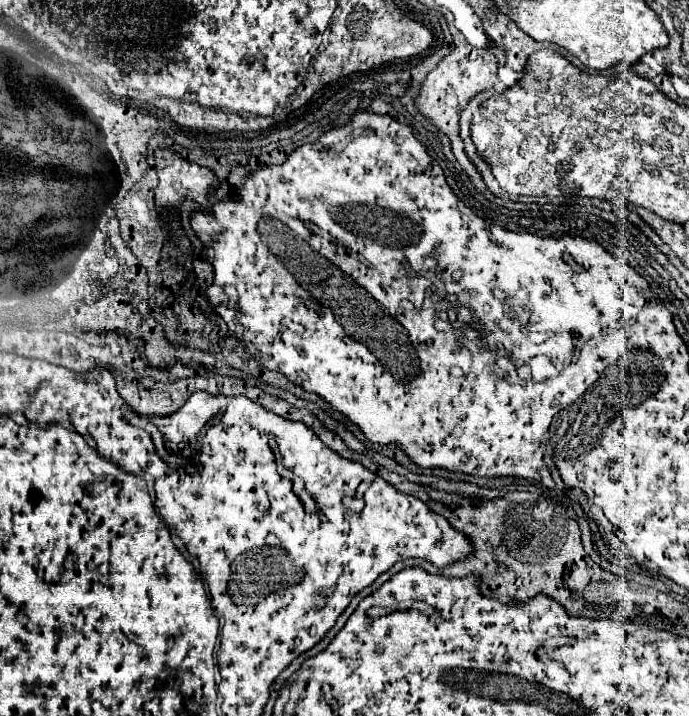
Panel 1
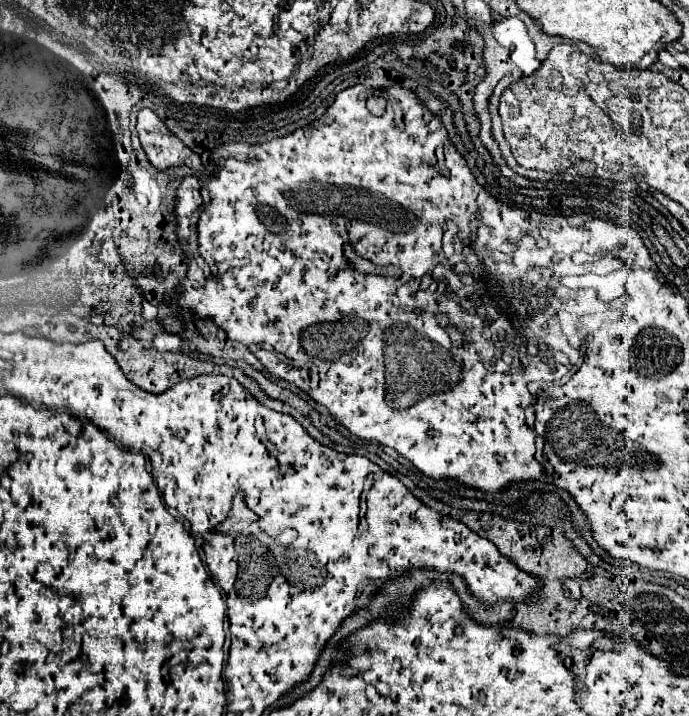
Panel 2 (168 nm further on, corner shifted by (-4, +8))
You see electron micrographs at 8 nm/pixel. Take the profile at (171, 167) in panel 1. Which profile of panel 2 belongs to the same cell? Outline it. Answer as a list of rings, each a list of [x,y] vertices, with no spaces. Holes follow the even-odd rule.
[[[142,108],[138,114],[138,134],[142,148],[146,150],[150,162],[158,170],[168,170],[176,166],[186,166],[186,162],[180,158],[182,154],[186,156],[196,156],[190,148],[186,148],[176,134],[172,134],[166,124],[148,108]]]

